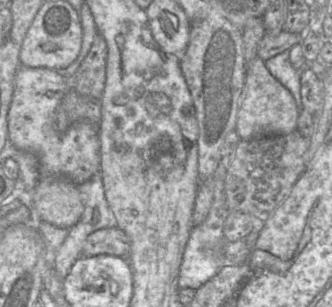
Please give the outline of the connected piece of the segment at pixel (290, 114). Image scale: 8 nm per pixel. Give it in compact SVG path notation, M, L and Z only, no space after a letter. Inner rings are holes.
M258 56L246 70L246 80L239 101L235 131L241 140L269 135L286 135L296 130L299 110L290 91L275 79Z

